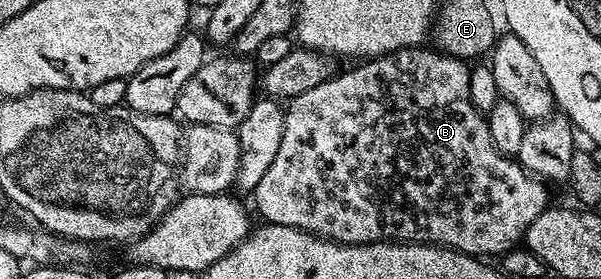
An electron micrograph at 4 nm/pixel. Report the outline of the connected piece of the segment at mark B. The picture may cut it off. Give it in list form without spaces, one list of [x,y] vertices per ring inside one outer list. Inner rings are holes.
[[[427,48],[399,49],[383,57],[364,60],[356,64],[359,65],[356,69],[351,69],[348,73],[340,72],[325,83],[313,87],[313,91],[305,91],[305,95],[290,98],[283,115],[281,147],[277,150],[269,171],[261,175],[261,183],[257,183],[253,194],[256,209],[254,212],[259,212],[266,224],[300,229],[312,233],[314,237],[336,241],[338,245],[368,245],[378,241],[418,243],[456,249],[459,253],[470,253],[480,259],[498,258],[516,248],[526,238],[529,223],[533,223],[537,215],[549,208],[548,186],[538,177],[532,177],[518,160],[501,155],[501,151],[497,151],[497,147],[493,145],[493,135],[489,135],[487,118],[473,105],[470,98],[471,69],[468,62],[434,48]]]

